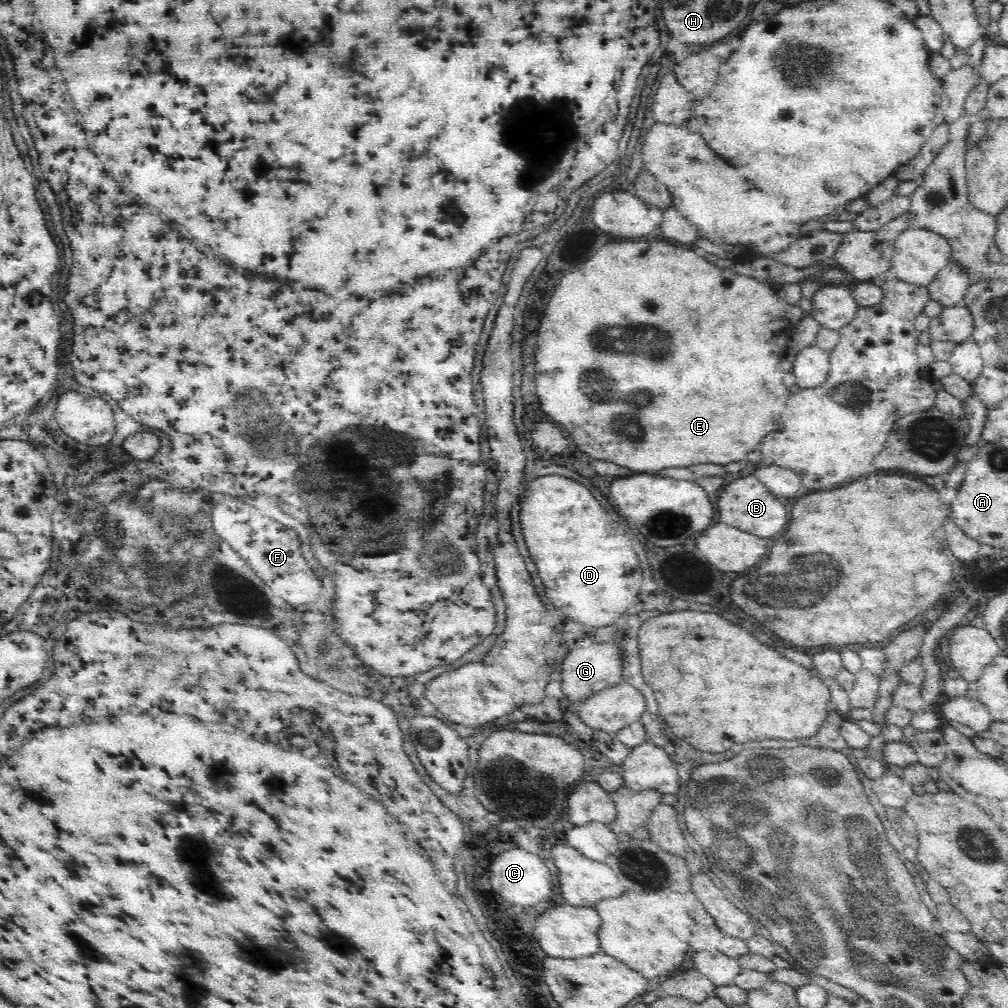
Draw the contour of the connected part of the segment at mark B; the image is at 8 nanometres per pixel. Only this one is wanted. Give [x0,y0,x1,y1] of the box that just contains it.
[718,475,788,538]

